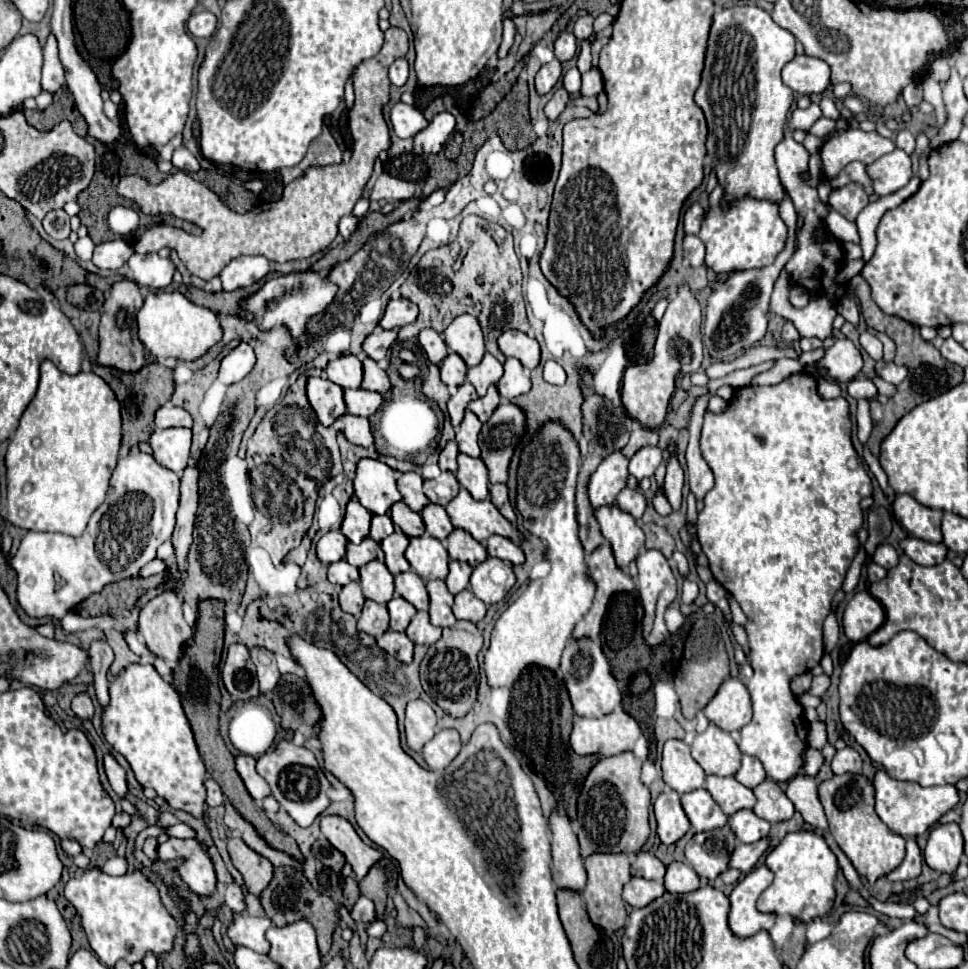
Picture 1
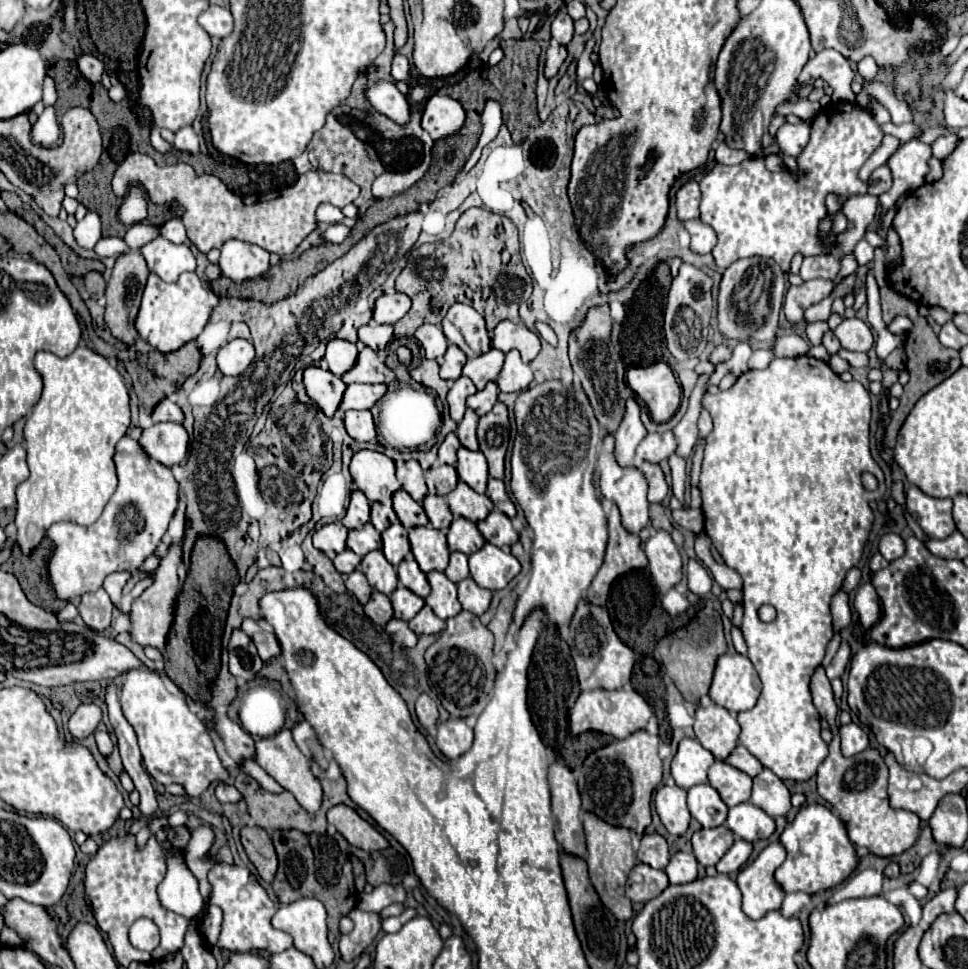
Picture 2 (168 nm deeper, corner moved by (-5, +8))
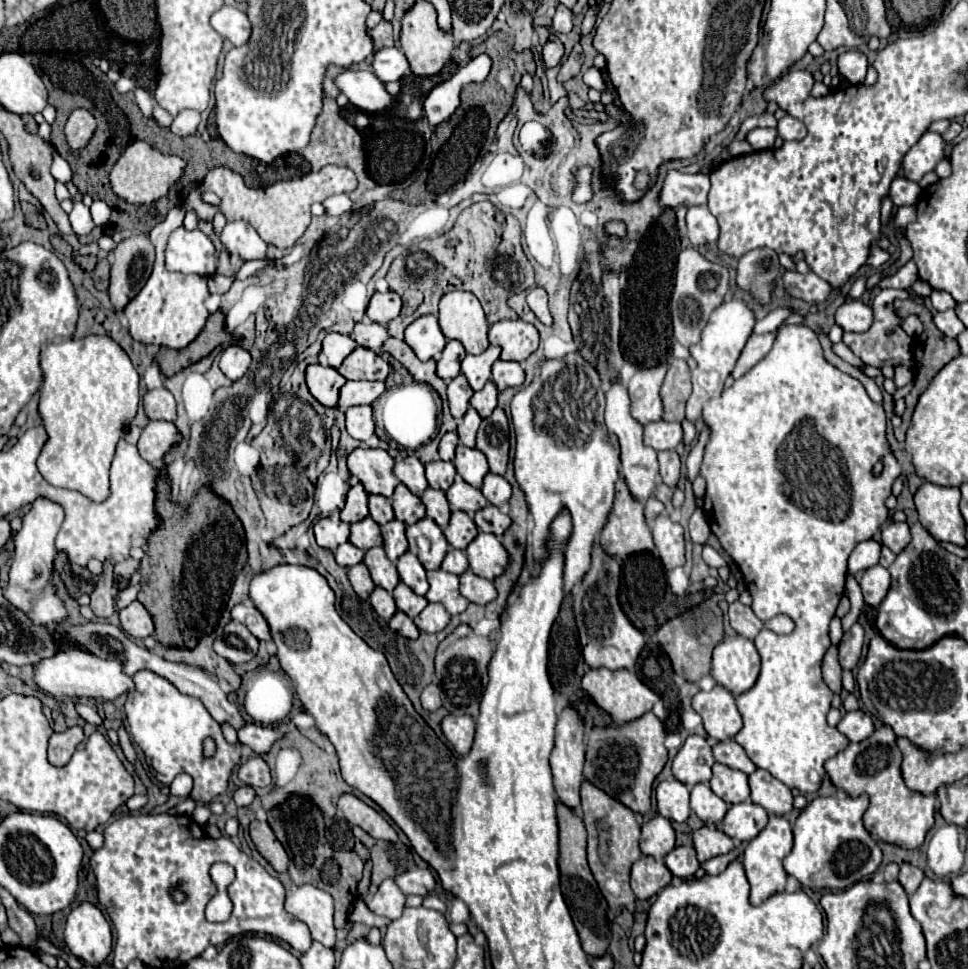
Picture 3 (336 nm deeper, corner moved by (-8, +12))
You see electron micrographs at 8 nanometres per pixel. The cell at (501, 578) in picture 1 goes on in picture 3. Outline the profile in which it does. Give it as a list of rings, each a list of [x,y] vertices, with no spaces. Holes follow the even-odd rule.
[[[479,532],[465,552],[469,558],[469,568],[477,576],[483,576],[487,580],[493,580],[499,574],[503,574],[503,570],[509,564],[509,554],[495,538],[495,534]]]

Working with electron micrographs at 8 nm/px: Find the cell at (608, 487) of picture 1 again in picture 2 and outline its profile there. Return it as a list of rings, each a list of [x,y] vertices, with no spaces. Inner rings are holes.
[[[630,398],[628,406],[626,406],[626,416],[616,432],[614,454],[616,454],[616,462],[620,466],[636,466],[636,462],[634,462],[636,446],[642,442],[642,438],[646,434],[648,432],[640,422],[640,406],[634,398]]]

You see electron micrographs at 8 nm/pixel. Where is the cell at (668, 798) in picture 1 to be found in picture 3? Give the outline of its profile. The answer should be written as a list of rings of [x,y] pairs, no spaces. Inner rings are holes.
[[[665,780],[657,786],[657,808],[659,814],[675,820],[685,822],[689,816],[689,790],[679,780]]]

